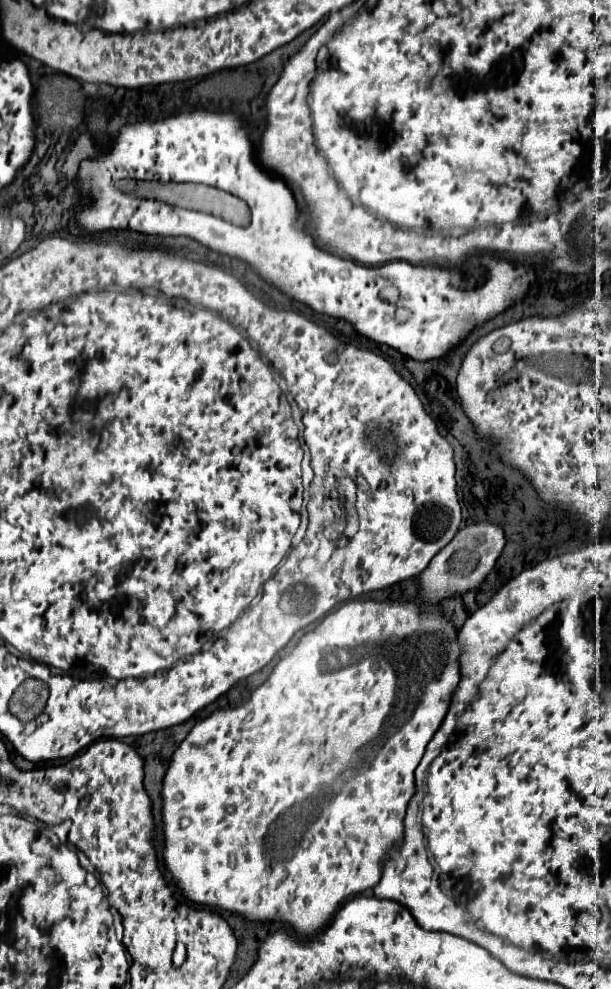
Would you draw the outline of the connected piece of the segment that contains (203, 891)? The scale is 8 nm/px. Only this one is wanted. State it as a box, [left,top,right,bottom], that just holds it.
[161,599,463,937]

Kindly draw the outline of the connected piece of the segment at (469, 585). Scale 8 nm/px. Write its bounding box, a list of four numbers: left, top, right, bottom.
[419,521,505,603]

